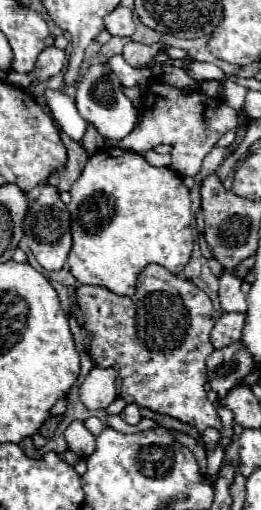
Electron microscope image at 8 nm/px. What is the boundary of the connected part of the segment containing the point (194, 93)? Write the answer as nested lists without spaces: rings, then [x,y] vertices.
[[[152,82],[146,90],[144,112],[142,112],[138,126],[126,138],[122,138],[118,142],[118,146],[124,150],[130,150],[130,152],[136,152],[136,154],[144,154],[144,152],[156,148],[158,144],[170,144],[174,148],[172,150],[172,168],[182,176],[196,176],[200,166],[202,166],[204,156],[214,148],[214,144],[228,130],[236,128],[236,122],[238,122],[238,112],[234,108],[230,108],[228,104],[224,104],[220,98],[208,98],[200,90],[190,90],[190,94],[188,94],[188,92],[182,92],[182,90],[178,90],[166,82]]]

